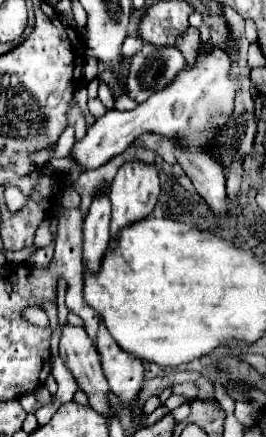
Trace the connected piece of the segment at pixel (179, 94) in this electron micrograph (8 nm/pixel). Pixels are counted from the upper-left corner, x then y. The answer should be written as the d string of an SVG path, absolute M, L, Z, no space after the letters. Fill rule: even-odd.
M200 40L198 56L194 62L186 62L184 72L168 84L168 88L154 92L144 104L138 104L128 112L106 112L106 116L98 118L96 124L86 132L86 136L74 144L72 156L86 168L94 170L106 164L110 158L118 156L126 150L140 134L156 132L160 136L168 136L176 142L176 160L192 180L196 192L212 206L214 212L224 212L226 206L226 178L224 166L216 160L212 146L214 136L220 128L226 126L228 114L232 114L234 98L240 90L240 82L230 76L232 60L226 54L224 44L214 44L212 40Z

